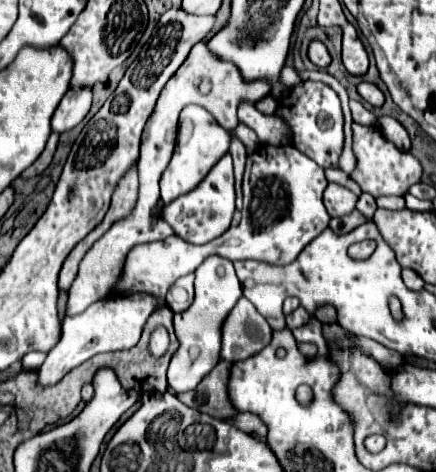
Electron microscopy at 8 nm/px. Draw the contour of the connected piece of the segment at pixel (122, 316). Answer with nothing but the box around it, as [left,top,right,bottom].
[40,293,164,385]

